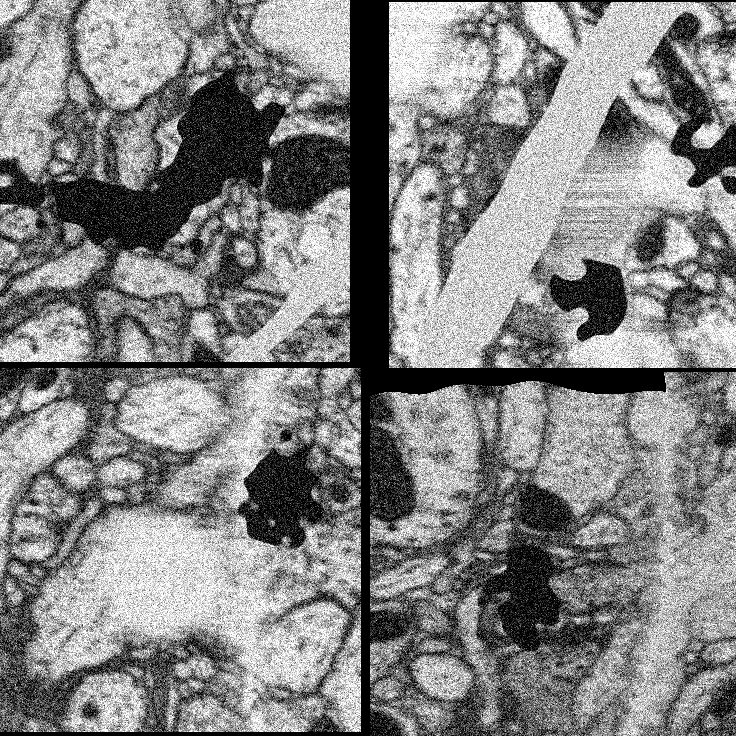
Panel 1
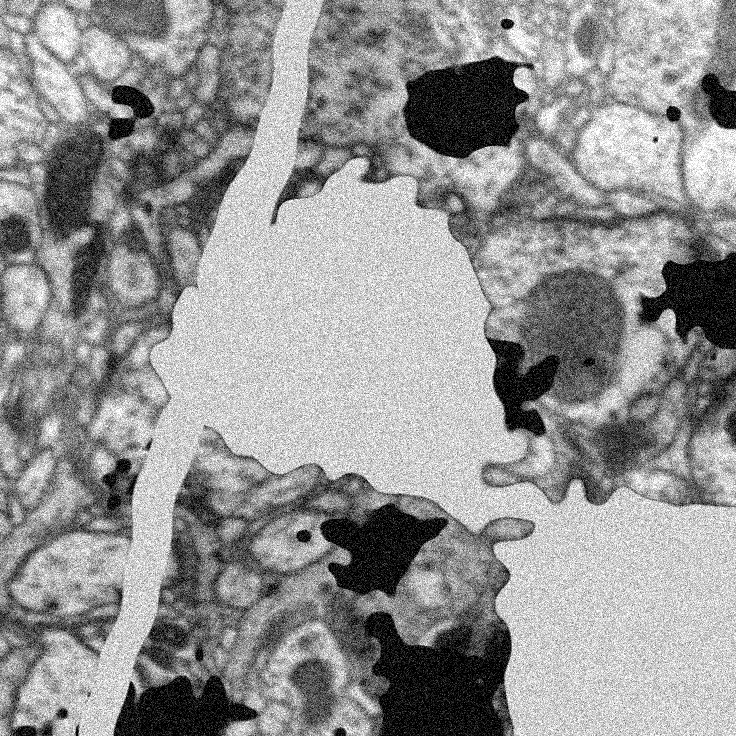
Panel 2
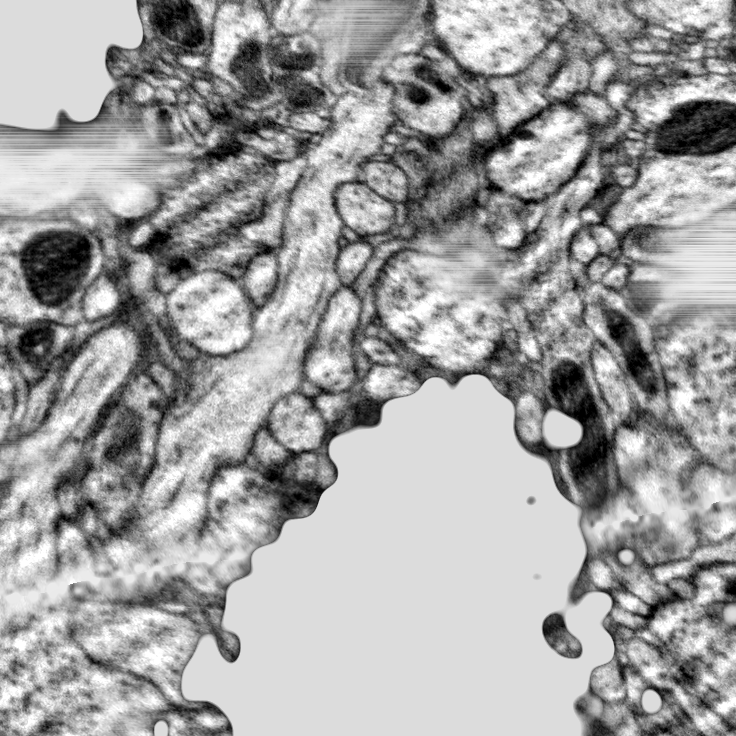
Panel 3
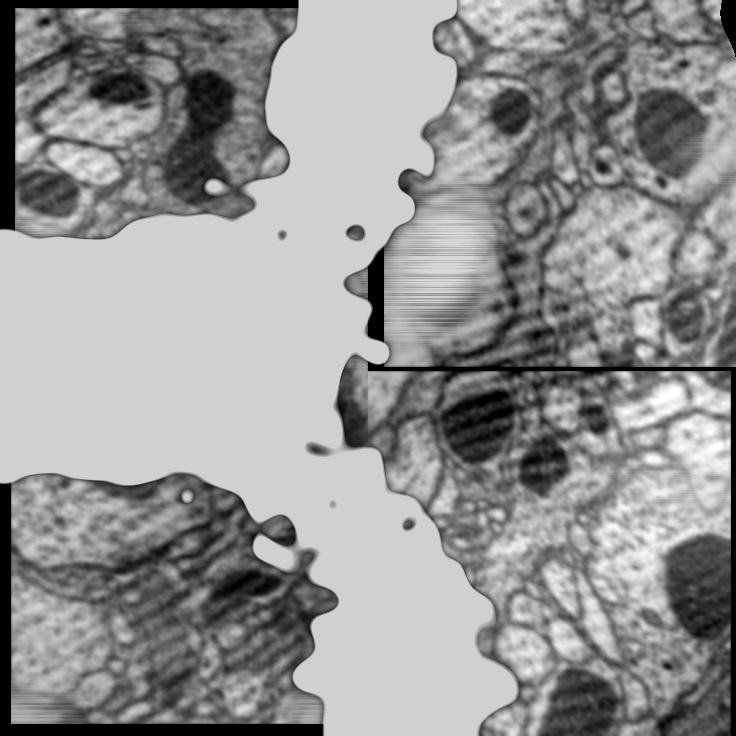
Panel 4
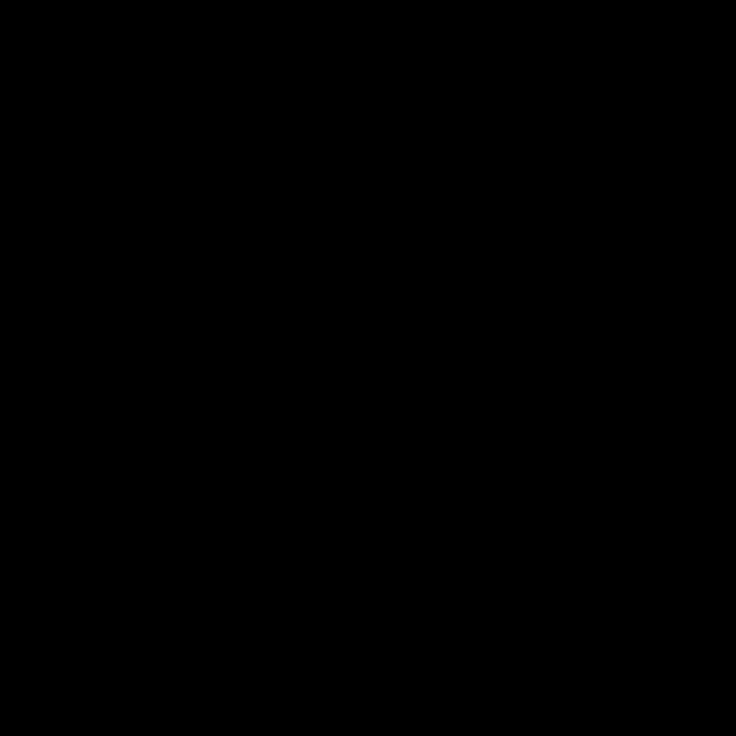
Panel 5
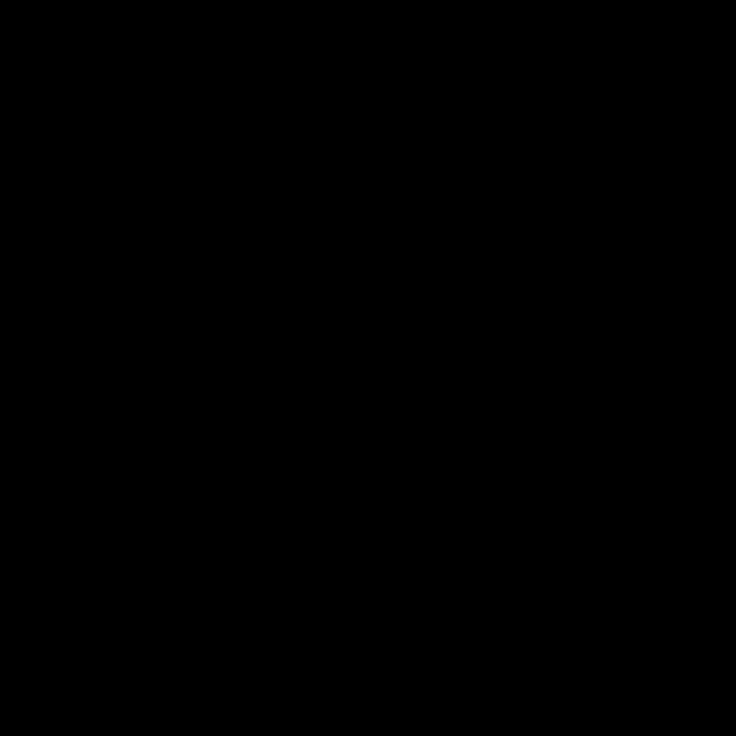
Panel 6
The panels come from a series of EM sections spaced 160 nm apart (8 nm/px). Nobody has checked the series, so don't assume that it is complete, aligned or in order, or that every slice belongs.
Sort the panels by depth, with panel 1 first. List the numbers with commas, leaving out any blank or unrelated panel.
1, 3, 2, 4

